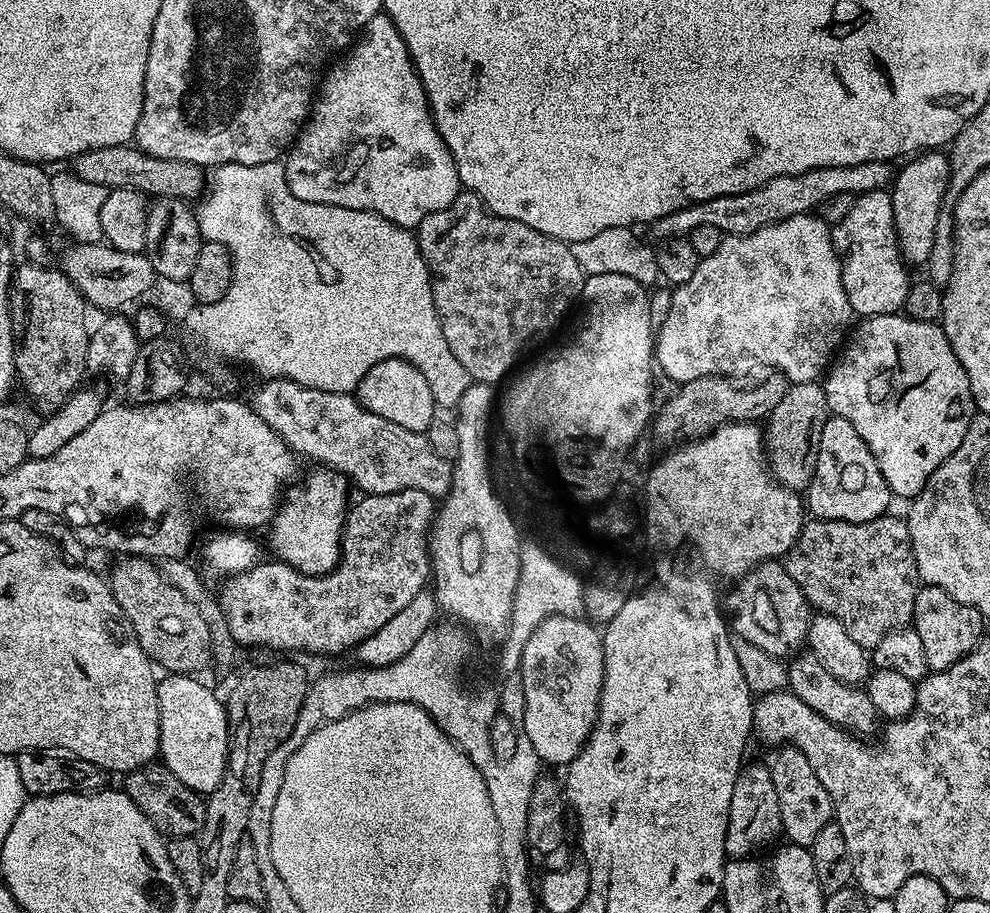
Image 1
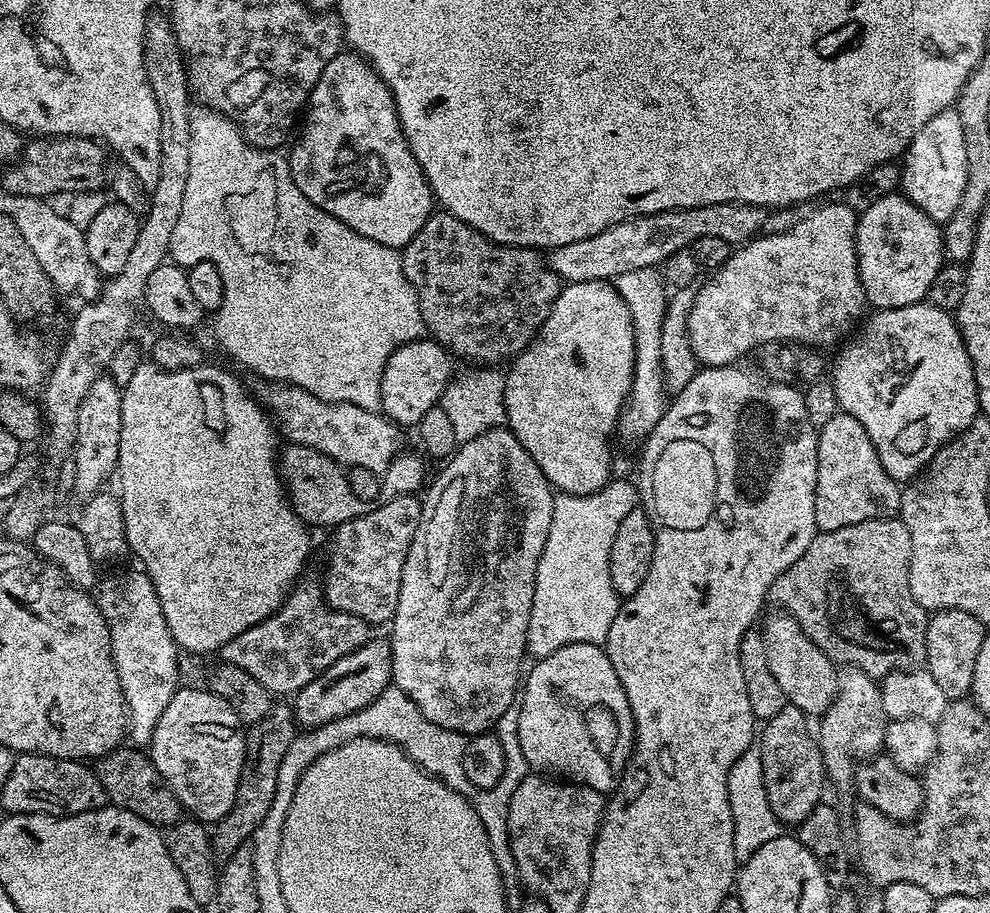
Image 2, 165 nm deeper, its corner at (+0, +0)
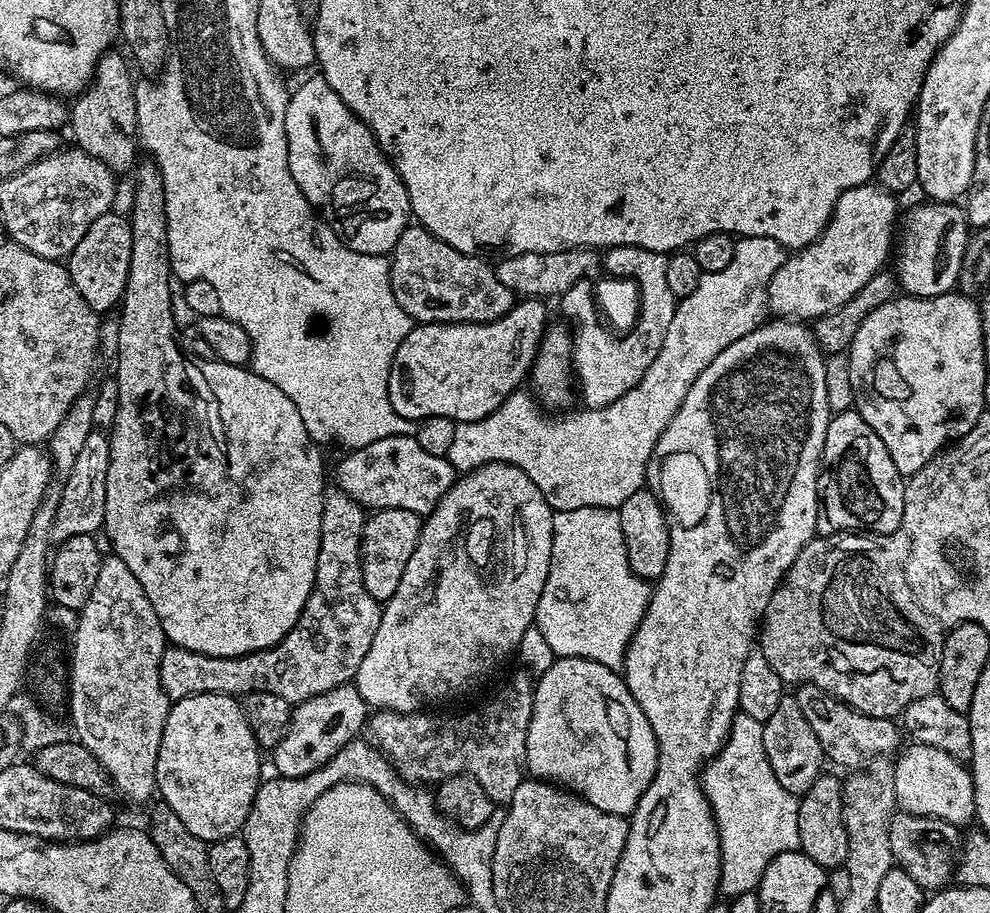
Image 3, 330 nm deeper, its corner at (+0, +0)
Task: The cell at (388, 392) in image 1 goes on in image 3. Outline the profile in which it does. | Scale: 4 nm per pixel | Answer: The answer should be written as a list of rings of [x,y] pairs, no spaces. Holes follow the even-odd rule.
[[[524,298],[502,318],[488,324],[422,324],[417,323],[402,338],[402,346],[394,354],[388,379],[390,406],[403,420],[419,422],[431,416],[448,416],[457,424],[473,424],[486,418],[510,393],[529,379],[532,364],[540,351],[540,339],[550,323],[548,308],[543,299]]]

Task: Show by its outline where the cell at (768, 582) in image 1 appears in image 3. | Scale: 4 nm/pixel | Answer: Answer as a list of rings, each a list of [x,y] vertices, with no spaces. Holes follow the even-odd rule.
[[[813,684],[799,685],[794,695],[806,722],[810,722],[810,730],[814,730],[814,738],[818,738],[825,757],[831,763],[833,760],[847,770],[856,770],[873,758],[891,757],[901,747],[901,729],[897,725],[896,729],[891,719],[876,720],[873,716],[863,716],[849,704],[844,704]]]

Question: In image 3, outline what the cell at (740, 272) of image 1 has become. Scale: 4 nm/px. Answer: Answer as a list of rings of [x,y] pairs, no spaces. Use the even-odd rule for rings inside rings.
[[[872,182],[846,190],[846,194],[842,194],[842,198],[838,198],[838,202],[832,207],[832,216],[820,237],[812,244],[793,251],[770,278],[766,289],[767,311],[776,318],[811,322],[850,302],[850,298],[854,298],[854,294],[858,294],[858,290],[862,290],[862,286],[866,286],[866,282],[870,282],[870,278],[874,278],[874,274],[887,265],[884,264],[887,260],[889,263],[888,246],[894,242],[892,226],[898,222],[896,200],[897,197],[893,193]]]

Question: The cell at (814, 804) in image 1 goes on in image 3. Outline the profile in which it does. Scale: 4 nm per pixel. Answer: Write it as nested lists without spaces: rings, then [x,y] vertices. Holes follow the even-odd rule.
[[[785,694],[782,702],[778,702],[778,707],[774,709],[774,714],[770,714],[770,718],[763,721],[763,726],[762,746],[766,746],[766,758],[770,762],[770,770],[774,770],[774,778],[778,778],[778,782],[782,782],[788,792],[802,794],[810,790],[810,786],[822,774],[823,768],[820,767],[826,764],[826,757],[818,738],[814,738],[814,730],[810,730],[810,722],[806,722],[802,709],[798,707],[795,695]]]

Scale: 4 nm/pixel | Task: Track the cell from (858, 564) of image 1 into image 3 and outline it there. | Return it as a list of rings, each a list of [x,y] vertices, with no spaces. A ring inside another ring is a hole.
[[[903,532],[817,535],[800,551],[774,590],[758,628],[758,651],[785,685],[813,684],[876,720],[896,718],[910,702],[937,691],[945,629],[914,598],[906,582],[910,538]]]

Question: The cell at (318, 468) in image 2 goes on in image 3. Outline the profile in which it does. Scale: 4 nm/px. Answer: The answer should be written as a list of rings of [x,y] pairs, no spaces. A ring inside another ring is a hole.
[[[415,435],[391,436],[390,438],[378,438],[378,442],[370,442],[370,446],[353,448],[340,460],[336,468],[336,480],[339,491],[344,492],[350,498],[354,498],[368,510],[381,508],[397,508],[398,510],[410,510],[422,518],[427,518],[438,506],[438,502],[458,479],[458,473],[453,461],[448,456],[435,456],[426,454],[422,446],[417,442]]]

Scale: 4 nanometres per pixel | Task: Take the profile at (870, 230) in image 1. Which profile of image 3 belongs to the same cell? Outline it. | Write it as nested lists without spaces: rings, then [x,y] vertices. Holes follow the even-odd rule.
[[[923,202],[908,217],[903,217],[904,229],[899,229],[898,246],[900,242],[900,253],[895,253],[894,275],[896,283],[907,295],[921,296],[930,298],[931,296],[941,296],[947,292],[953,291],[957,287],[962,270],[962,258],[966,254],[968,237],[970,235],[970,225],[965,209],[956,202]]]

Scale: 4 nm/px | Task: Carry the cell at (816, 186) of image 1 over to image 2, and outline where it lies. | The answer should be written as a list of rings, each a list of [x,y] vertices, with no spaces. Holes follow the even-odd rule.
[[[715,204],[679,208],[673,212],[655,212],[618,222],[602,230],[602,234],[594,234],[594,238],[582,238],[582,242],[570,242],[566,246],[551,249],[546,259],[561,281],[570,284],[591,280],[612,282],[618,274],[626,274],[626,270],[663,265],[670,254],[691,248],[694,238],[723,238],[733,246],[746,244],[763,229],[765,219],[765,209],[753,204]]]

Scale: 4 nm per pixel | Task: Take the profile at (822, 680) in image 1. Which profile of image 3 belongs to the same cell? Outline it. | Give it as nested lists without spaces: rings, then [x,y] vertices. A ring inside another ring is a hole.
[[[897,811],[888,821],[888,837],[893,861],[904,869],[925,893],[931,894],[949,887],[954,876],[958,849],[962,844],[959,827],[945,820],[932,820],[928,816],[915,816],[913,812]]]

